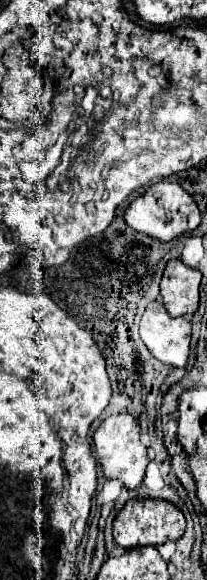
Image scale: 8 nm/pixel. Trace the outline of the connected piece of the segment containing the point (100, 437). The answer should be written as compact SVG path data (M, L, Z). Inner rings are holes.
M118 413L100 423L100 427L94 433L94 449L96 457L100 461L102 473L106 479L118 479L126 485L126 489L136 489L142 485L144 469L148 465L146 447L140 443L140 427L138 421L128 413Z

